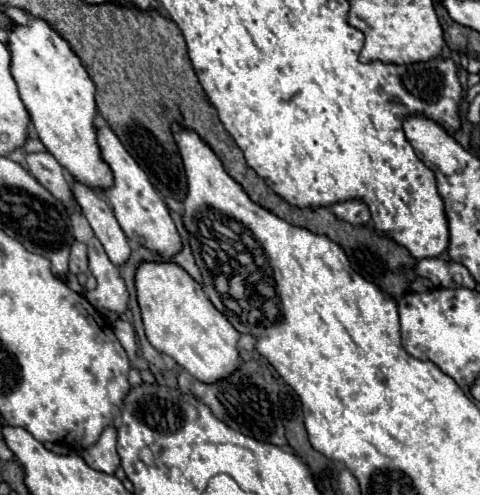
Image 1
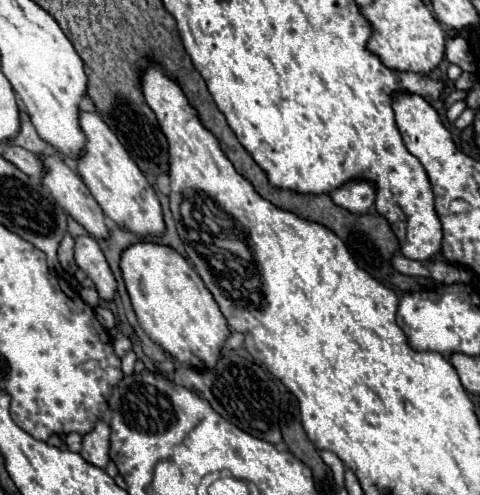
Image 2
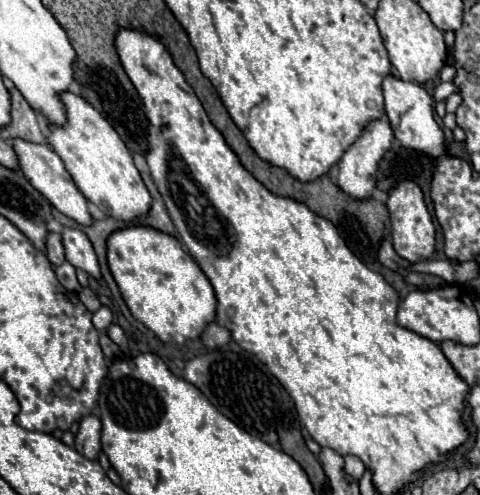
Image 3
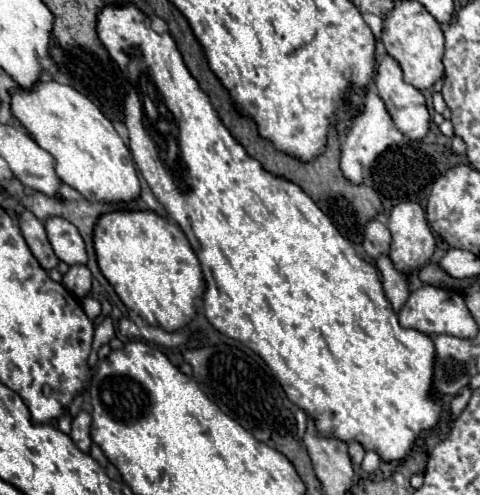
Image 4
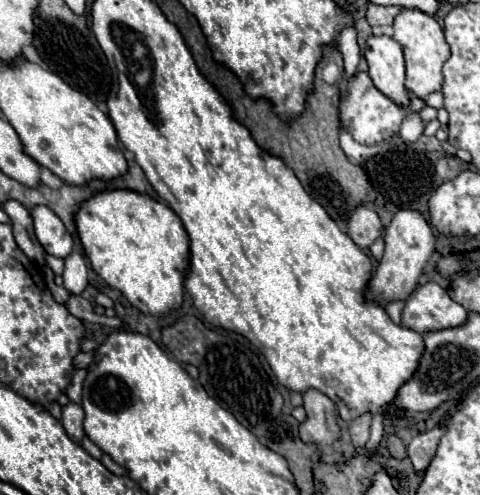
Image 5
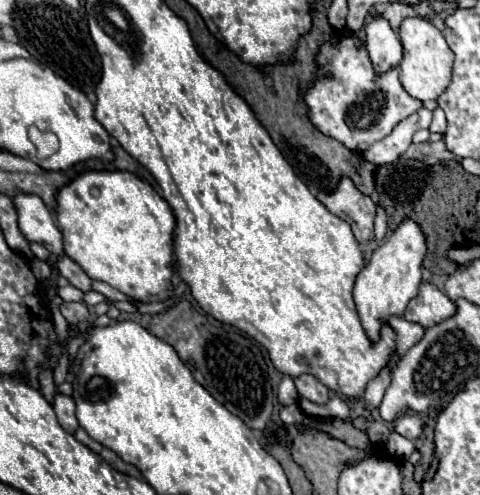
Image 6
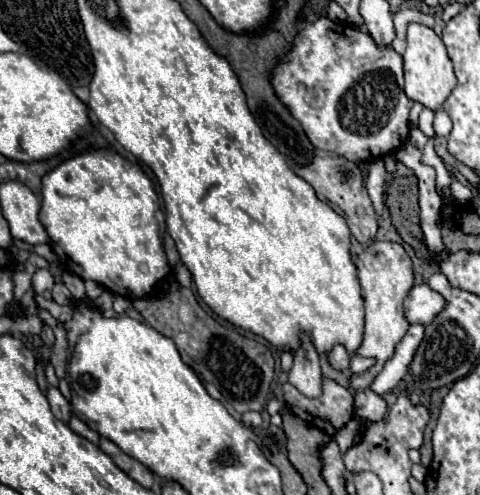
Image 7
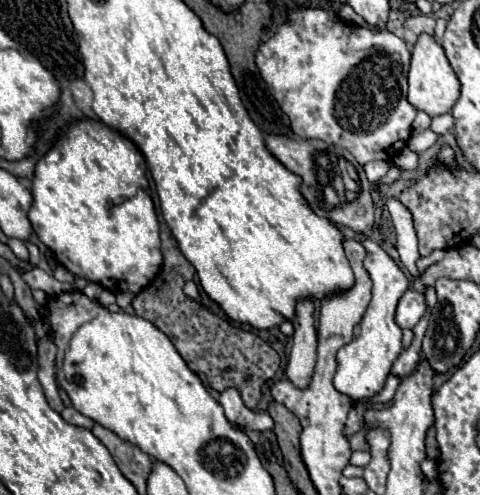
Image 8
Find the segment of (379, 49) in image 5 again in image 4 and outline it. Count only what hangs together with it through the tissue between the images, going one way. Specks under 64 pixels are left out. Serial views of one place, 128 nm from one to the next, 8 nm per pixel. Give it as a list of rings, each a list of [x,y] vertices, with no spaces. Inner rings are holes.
[[[388,54],[378,64],[378,72],[376,72],[376,92],[384,100],[388,114],[392,116],[396,128],[404,136],[408,136],[412,140],[420,140],[420,138],[424,138],[428,134],[428,128],[430,128],[430,112],[428,112],[428,106],[426,106],[426,98],[424,98],[424,94],[418,88],[408,86],[404,82],[400,66]]]

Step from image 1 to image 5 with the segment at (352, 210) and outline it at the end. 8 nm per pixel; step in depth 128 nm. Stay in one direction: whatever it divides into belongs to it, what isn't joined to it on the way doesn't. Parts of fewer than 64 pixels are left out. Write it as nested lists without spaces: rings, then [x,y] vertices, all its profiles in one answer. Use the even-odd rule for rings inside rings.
[[[358,72],[354,74],[344,86],[342,86],[342,96],[340,96],[340,120],[342,126],[350,130],[352,138],[360,144],[366,146],[374,146],[380,144],[384,140],[390,140],[398,134],[398,128],[402,124],[402,120],[408,116],[408,112],[418,112],[422,110],[426,104],[420,98],[412,98],[410,108],[400,108],[398,104],[392,104],[392,100],[388,100],[388,96],[384,96],[370,80],[370,76],[366,72]]]

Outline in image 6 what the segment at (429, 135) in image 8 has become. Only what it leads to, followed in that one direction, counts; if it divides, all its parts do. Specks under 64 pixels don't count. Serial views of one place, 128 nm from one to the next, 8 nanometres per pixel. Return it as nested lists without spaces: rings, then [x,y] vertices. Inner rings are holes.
[[[420,108],[418,112],[410,114],[408,118],[400,120],[396,128],[380,142],[372,144],[368,150],[362,152],[362,156],[380,166],[380,164],[392,164],[408,149],[412,144],[412,136],[420,128],[428,128],[432,122],[432,110]]]

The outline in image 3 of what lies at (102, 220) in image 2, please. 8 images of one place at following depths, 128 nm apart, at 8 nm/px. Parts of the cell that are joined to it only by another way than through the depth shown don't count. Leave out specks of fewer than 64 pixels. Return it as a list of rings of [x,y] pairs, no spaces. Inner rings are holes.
[[[14,140],[14,148],[16,148],[16,154],[18,154],[18,160],[20,160],[20,170],[22,170],[22,174],[30,180],[30,184],[36,188],[36,190],[40,190],[50,202],[52,202],[52,206],[58,210],[58,212],[62,212],[62,214],[66,214],[68,218],[72,218],[72,220],[76,220],[78,224],[82,224],[82,226],[90,226],[94,220],[92,220],[92,216],[90,216],[90,212],[88,212],[88,200],[84,198],[84,194],[78,190],[78,186],[74,184],[74,180],[72,180],[72,176],[68,174],[68,170],[62,166],[62,160],[60,160],[60,156],[54,152],[54,150],[50,150],[48,146],[44,146],[44,144],[32,144],[32,142],[26,142],[26,140]]]

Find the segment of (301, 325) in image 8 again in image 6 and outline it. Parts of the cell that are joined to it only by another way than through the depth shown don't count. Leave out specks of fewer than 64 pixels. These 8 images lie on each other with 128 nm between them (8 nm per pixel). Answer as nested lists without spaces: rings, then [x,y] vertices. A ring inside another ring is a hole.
[[[312,374],[298,376],[294,384],[298,388],[298,394],[314,404],[326,404],[330,400],[330,390],[324,388],[324,384],[320,384]]]

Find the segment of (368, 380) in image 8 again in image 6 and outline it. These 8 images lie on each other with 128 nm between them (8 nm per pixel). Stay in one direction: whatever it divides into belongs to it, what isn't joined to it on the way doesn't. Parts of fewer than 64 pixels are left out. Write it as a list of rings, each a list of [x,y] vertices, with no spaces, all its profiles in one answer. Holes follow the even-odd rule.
[[[404,218],[400,226],[372,254],[364,270],[358,274],[356,286],[354,286],[354,304],[370,340],[376,342],[382,322],[388,322],[390,316],[402,316],[406,304],[416,296],[420,280],[422,280],[424,258],[426,258],[424,232],[414,220]]]

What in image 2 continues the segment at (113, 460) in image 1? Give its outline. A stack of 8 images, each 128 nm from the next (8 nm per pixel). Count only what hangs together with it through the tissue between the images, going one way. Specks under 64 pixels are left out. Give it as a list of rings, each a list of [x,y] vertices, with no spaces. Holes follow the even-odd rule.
[[[98,420],[94,430],[84,436],[80,456],[98,468],[106,468],[106,464],[110,460],[108,450],[110,450],[110,426],[108,426],[108,422]]]

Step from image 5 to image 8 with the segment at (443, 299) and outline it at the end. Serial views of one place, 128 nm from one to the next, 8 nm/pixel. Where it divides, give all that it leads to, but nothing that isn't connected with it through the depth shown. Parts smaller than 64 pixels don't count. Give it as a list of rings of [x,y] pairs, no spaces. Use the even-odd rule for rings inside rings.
[[[408,288],[398,302],[396,324],[400,324],[400,328],[414,328],[414,324],[424,316],[424,312],[426,312],[424,294],[414,288]]]

